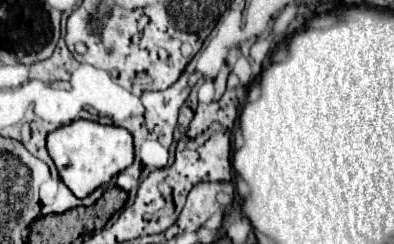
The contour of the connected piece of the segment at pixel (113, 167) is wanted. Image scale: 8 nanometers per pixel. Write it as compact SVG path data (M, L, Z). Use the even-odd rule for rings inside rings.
M73 120L47 136L47 150L65 186L77 196L87 198L101 184L133 164L133 138L125 128L103 126L89 120Z

